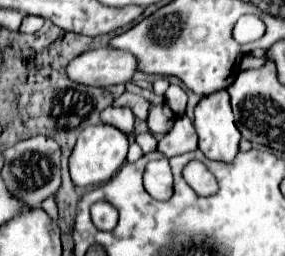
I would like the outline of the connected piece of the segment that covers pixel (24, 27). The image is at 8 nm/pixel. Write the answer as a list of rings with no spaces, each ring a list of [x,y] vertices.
[[[25,17],[23,19],[23,23],[21,23],[21,27],[19,27],[19,31],[21,33],[35,33],[35,31],[39,31],[41,27],[43,27],[44,19],[42,17]]]

